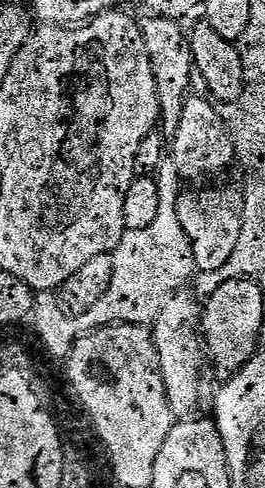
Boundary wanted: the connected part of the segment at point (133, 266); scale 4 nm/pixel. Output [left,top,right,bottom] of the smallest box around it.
[81,172,191,326]

